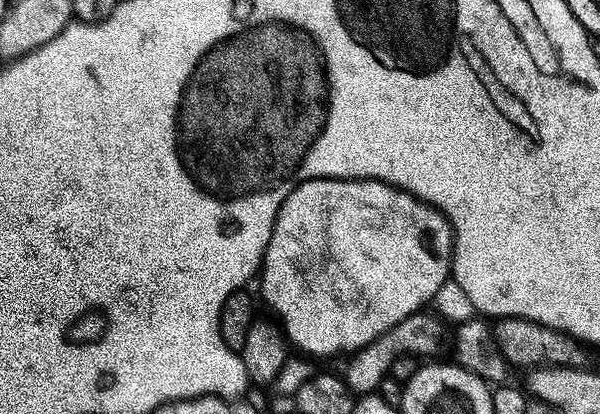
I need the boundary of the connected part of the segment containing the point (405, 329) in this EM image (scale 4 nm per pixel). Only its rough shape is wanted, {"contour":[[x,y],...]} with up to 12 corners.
{"contour":[[416,311],[349,356],[345,381],[369,396],[401,355],[437,356],[448,327]]}

